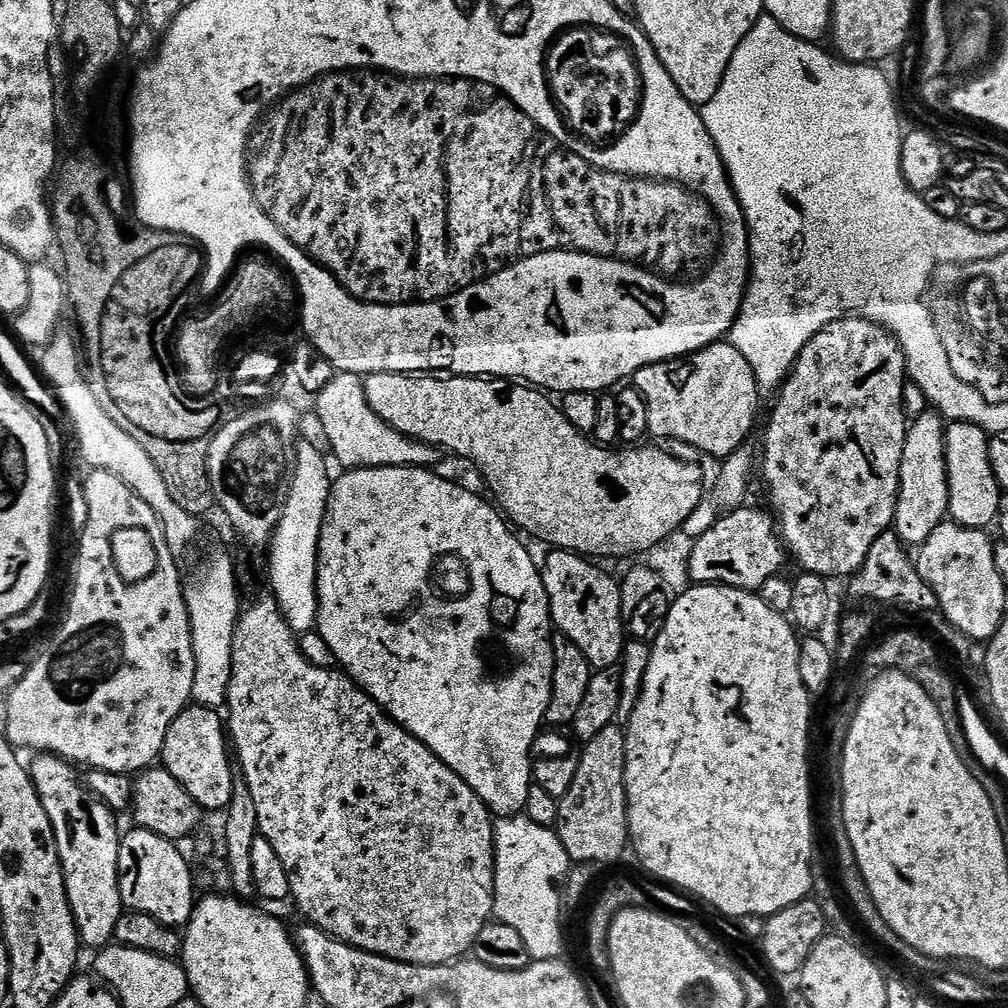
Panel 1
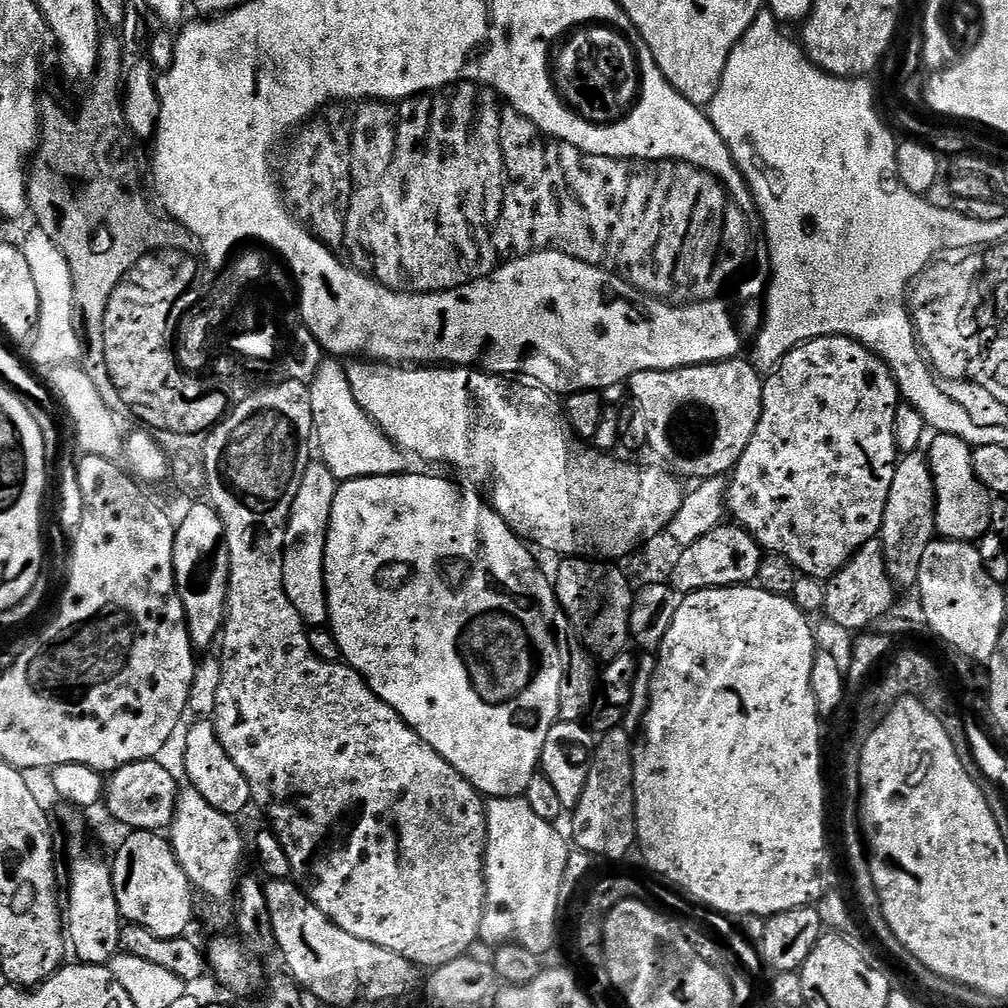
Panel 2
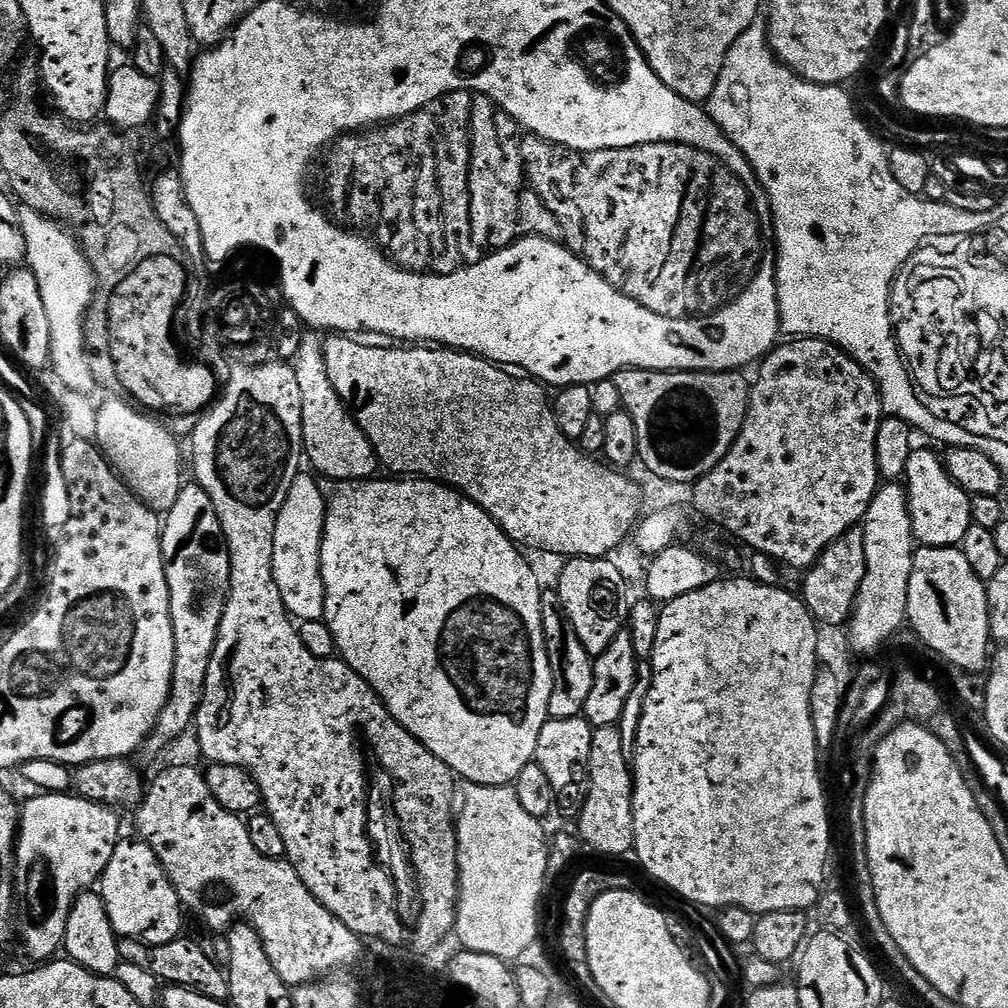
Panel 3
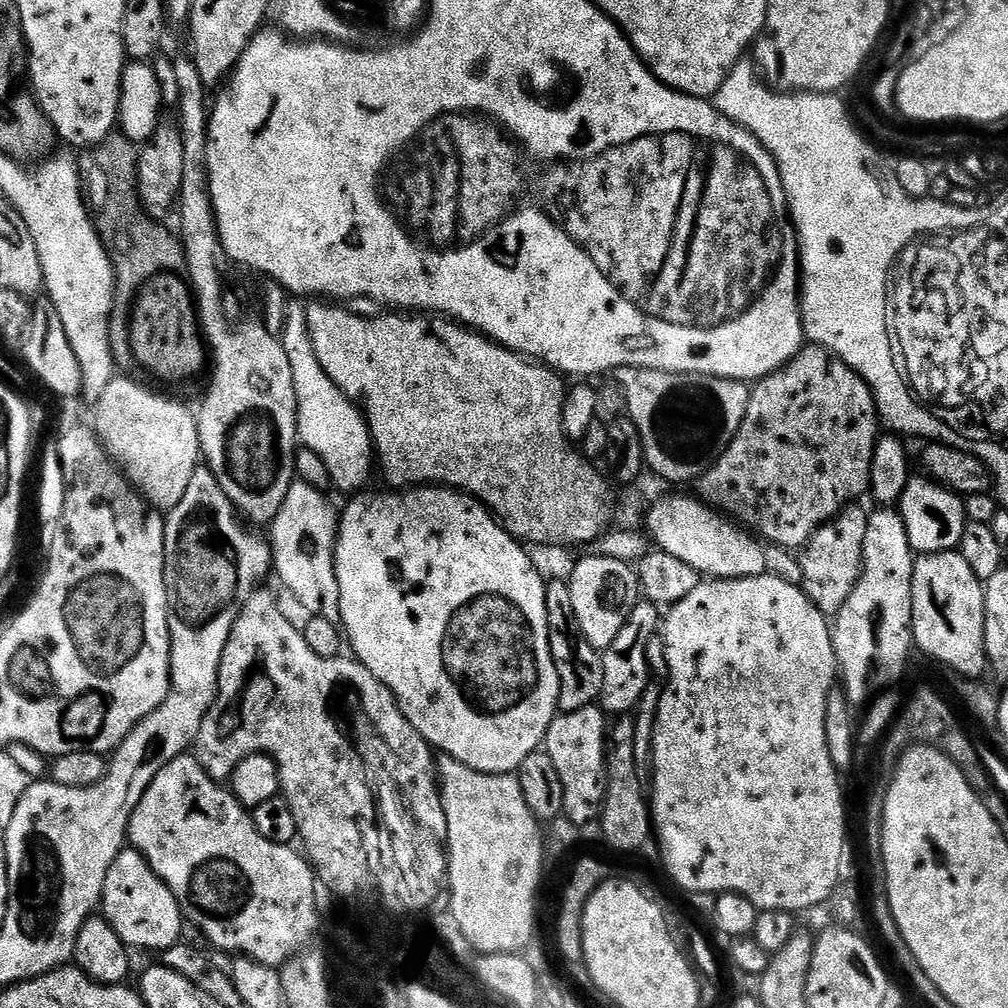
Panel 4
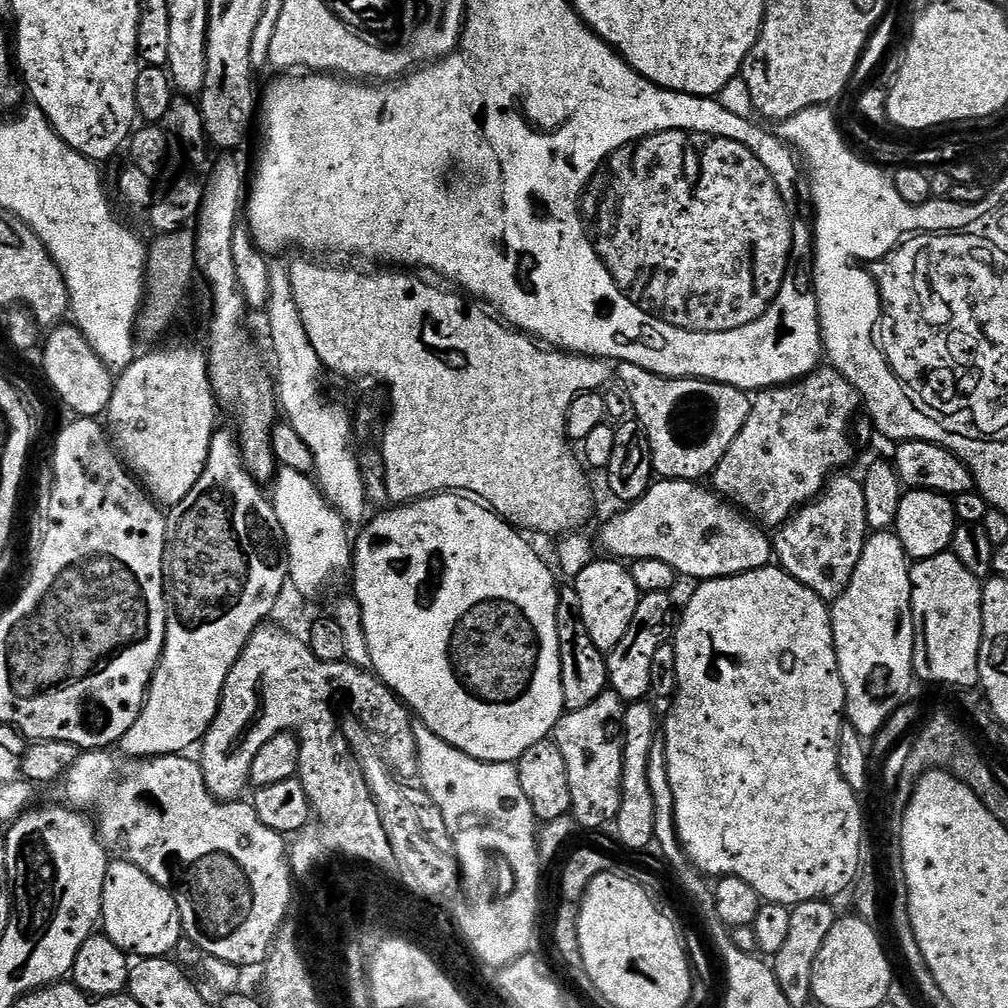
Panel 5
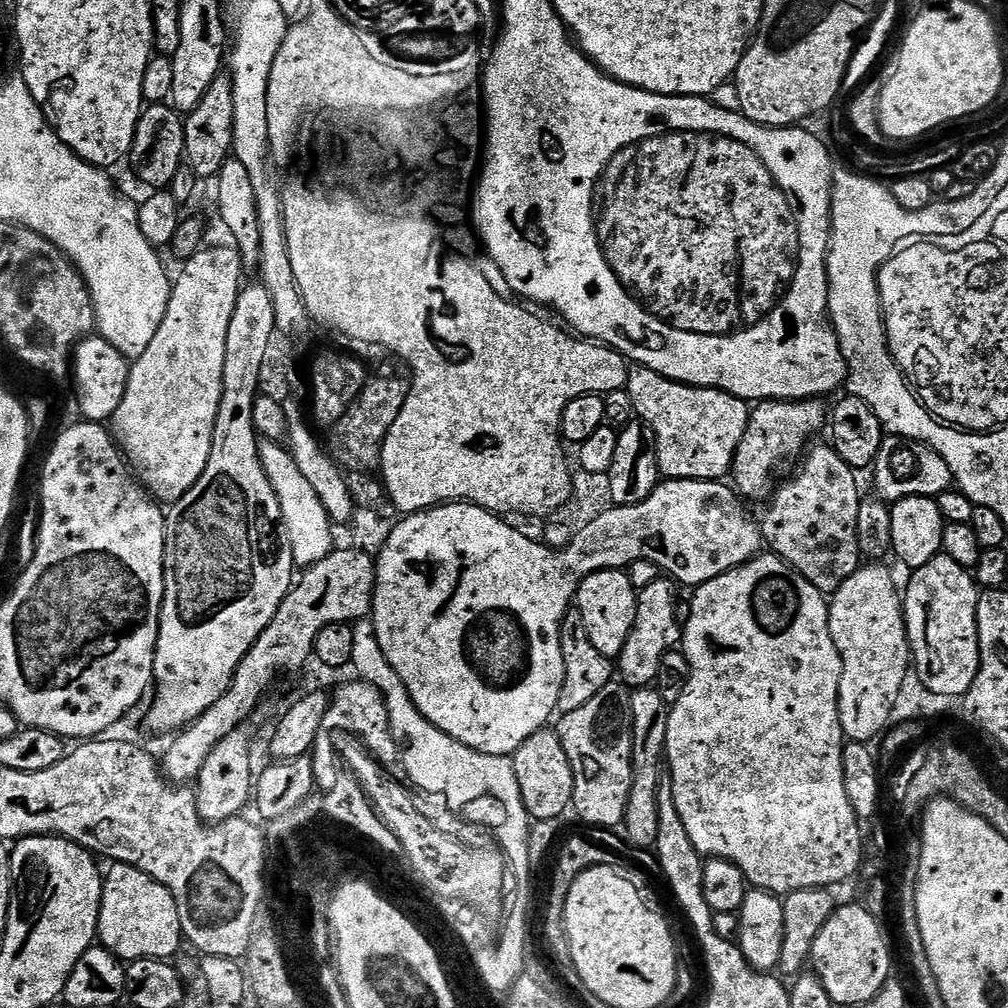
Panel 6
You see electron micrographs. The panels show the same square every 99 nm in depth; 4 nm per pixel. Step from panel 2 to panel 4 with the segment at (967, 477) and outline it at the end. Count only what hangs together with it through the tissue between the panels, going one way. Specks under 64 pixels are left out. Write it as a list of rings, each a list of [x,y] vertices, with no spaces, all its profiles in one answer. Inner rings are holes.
[[[913,475],[909,479],[898,505],[913,553],[950,552],[959,549],[969,524],[969,518],[964,512],[964,500],[952,489],[937,484],[927,475],[919,475]]]

